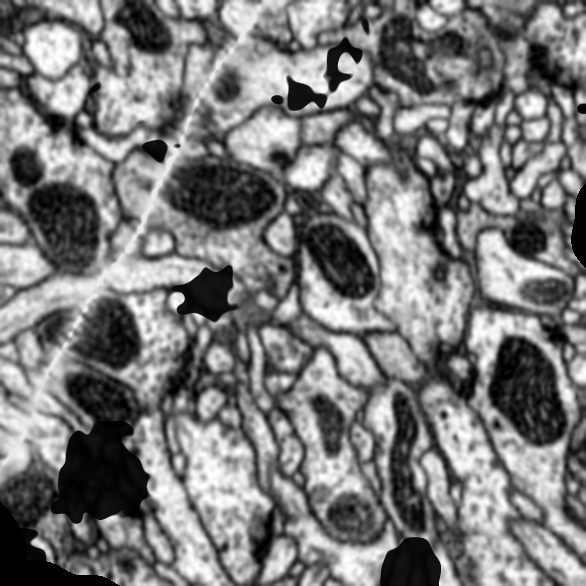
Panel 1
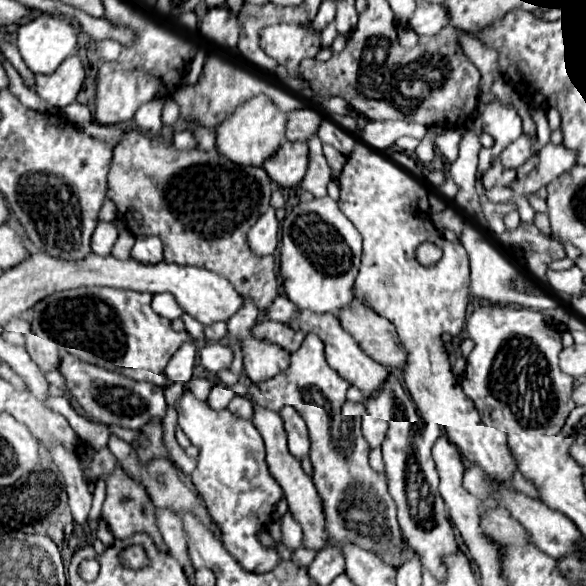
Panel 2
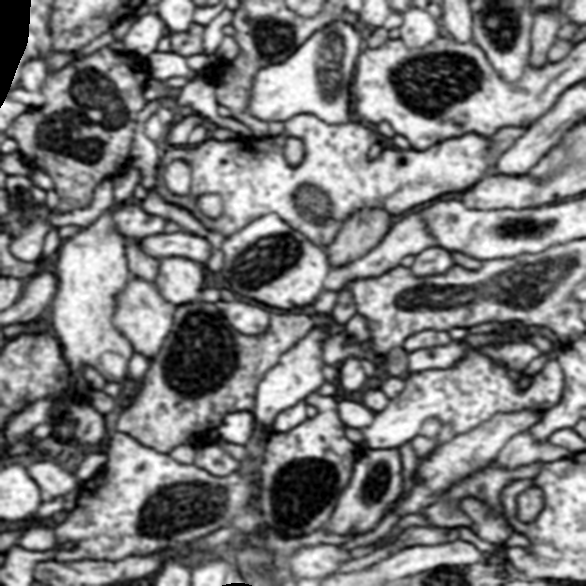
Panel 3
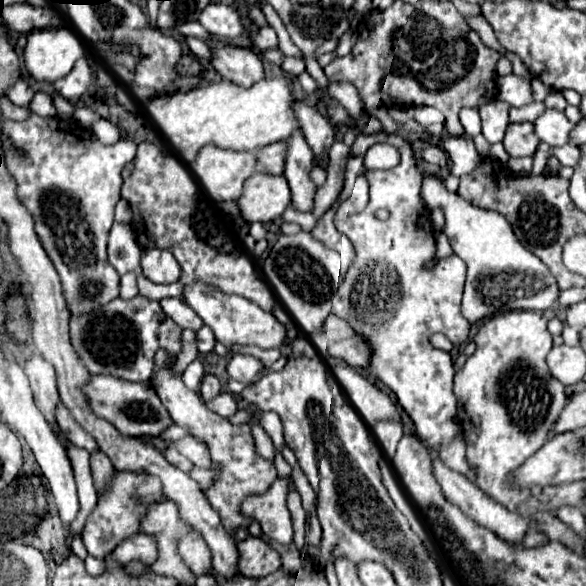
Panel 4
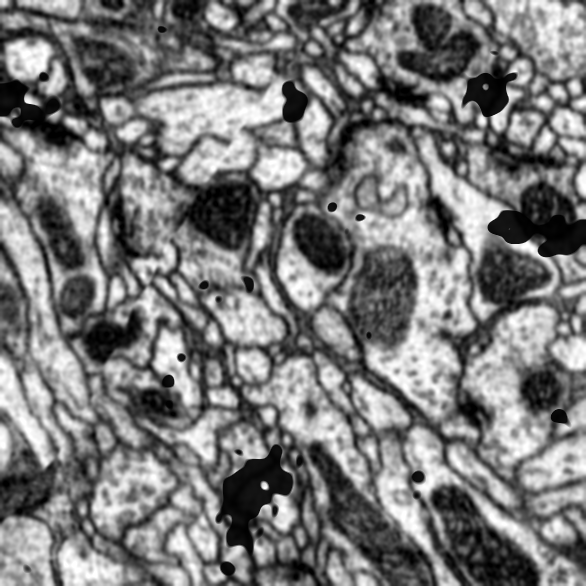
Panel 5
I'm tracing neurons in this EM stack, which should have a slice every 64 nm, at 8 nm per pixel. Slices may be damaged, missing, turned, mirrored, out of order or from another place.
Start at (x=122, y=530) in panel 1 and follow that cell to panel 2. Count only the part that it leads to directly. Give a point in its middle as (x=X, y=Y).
(x=128, y=510)

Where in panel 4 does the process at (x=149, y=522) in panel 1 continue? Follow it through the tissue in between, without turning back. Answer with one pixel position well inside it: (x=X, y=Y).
(x=193, y=549)

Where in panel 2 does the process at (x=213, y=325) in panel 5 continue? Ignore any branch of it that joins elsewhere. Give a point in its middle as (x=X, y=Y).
(x=115, y=331)

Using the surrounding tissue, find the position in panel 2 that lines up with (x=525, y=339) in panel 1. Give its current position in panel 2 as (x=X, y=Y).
(x=524, y=333)

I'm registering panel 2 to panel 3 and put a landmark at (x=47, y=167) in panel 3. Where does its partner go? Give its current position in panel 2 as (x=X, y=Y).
(x=345, y=50)

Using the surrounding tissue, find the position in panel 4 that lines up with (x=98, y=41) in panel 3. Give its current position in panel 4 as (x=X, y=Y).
(x=506, y=51)

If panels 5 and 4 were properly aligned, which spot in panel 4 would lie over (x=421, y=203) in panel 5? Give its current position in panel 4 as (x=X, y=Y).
(x=408, y=211)

